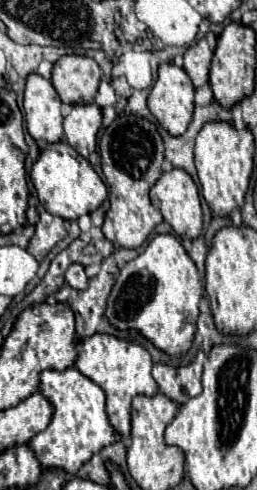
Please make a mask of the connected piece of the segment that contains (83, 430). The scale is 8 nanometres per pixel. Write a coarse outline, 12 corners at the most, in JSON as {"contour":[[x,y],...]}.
{"contour":[[76,367],[42,371],[54,405],[30,441],[42,467],[74,473],[120,441],[106,393]]}

